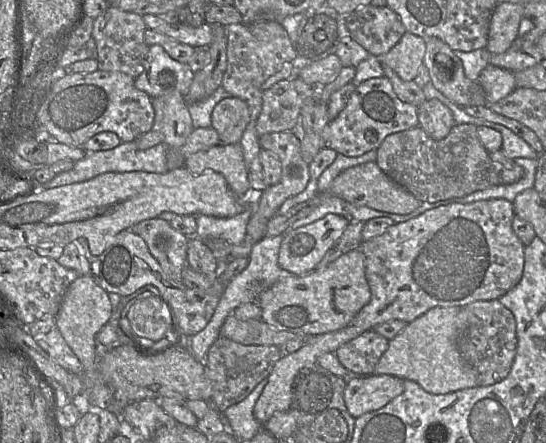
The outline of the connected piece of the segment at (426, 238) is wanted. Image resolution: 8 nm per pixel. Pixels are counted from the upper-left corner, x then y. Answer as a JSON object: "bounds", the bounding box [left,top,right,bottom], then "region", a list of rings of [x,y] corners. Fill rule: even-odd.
{"bounds":[253,199,525,424],"region":[[[490,199],[490,200],[481,200],[473,203],[450,203],[448,205],[438,206],[436,208],[429,209],[422,214],[413,217],[407,221],[394,223],[389,225],[381,234],[366,240],[362,241],[360,249],[362,250],[365,256],[365,273],[366,279],[368,281],[371,298],[370,301],[358,312],[354,319],[345,327],[313,336],[307,336],[304,340],[303,346],[293,353],[284,353],[280,360],[275,364],[272,371],[267,377],[267,384],[264,387],[260,397],[256,401],[256,404],[253,409],[253,414],[256,420],[261,424],[267,422],[271,416],[277,411],[289,410],[292,398],[293,398],[293,382],[297,374],[307,366],[313,366],[317,364],[317,359],[324,353],[335,352],[340,346],[351,341],[352,339],[358,337],[362,333],[374,329],[379,324],[390,320],[402,320],[406,323],[414,321],[419,316],[426,313],[428,310],[434,307],[457,307],[457,306],[466,306],[476,301],[488,301],[488,300],[498,300],[500,297],[505,295],[508,291],[513,289],[521,280],[524,269],[524,249],[525,245],[520,241],[518,236],[515,234],[512,228],[513,218],[515,216],[513,203],[506,199]]]}

